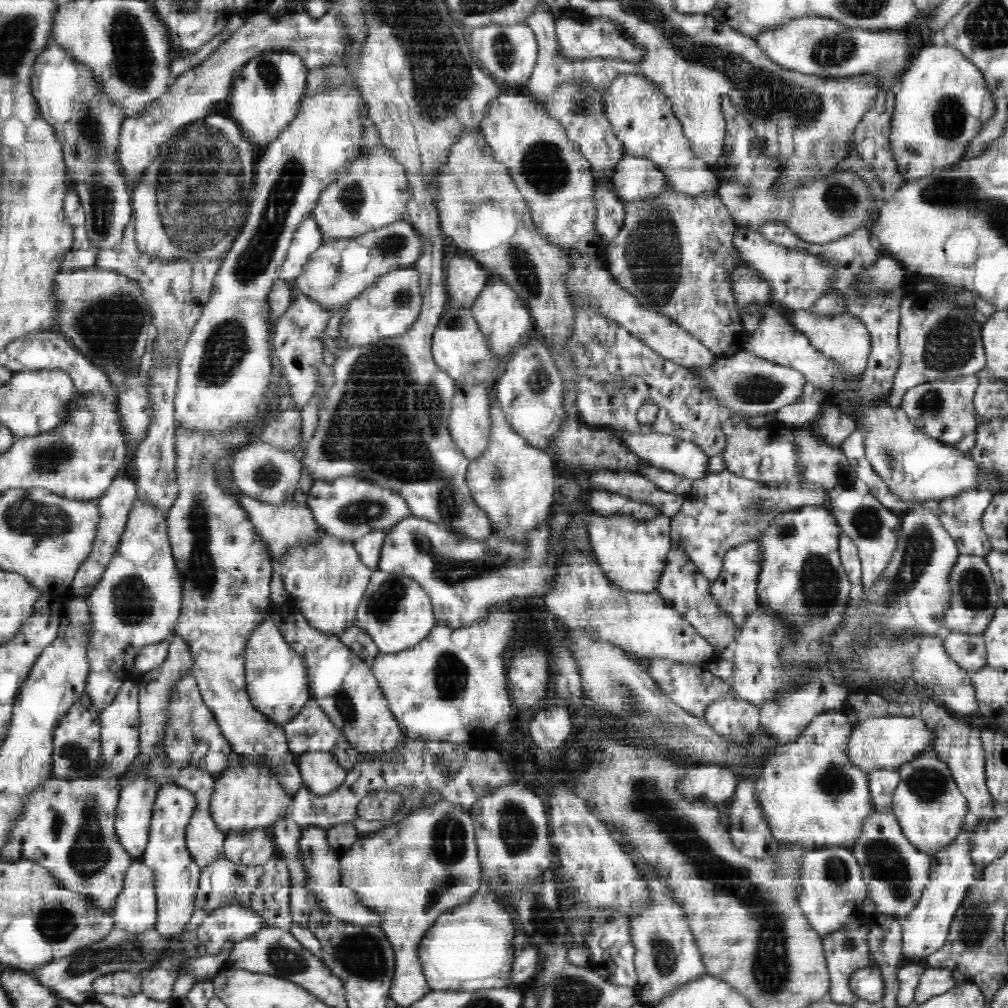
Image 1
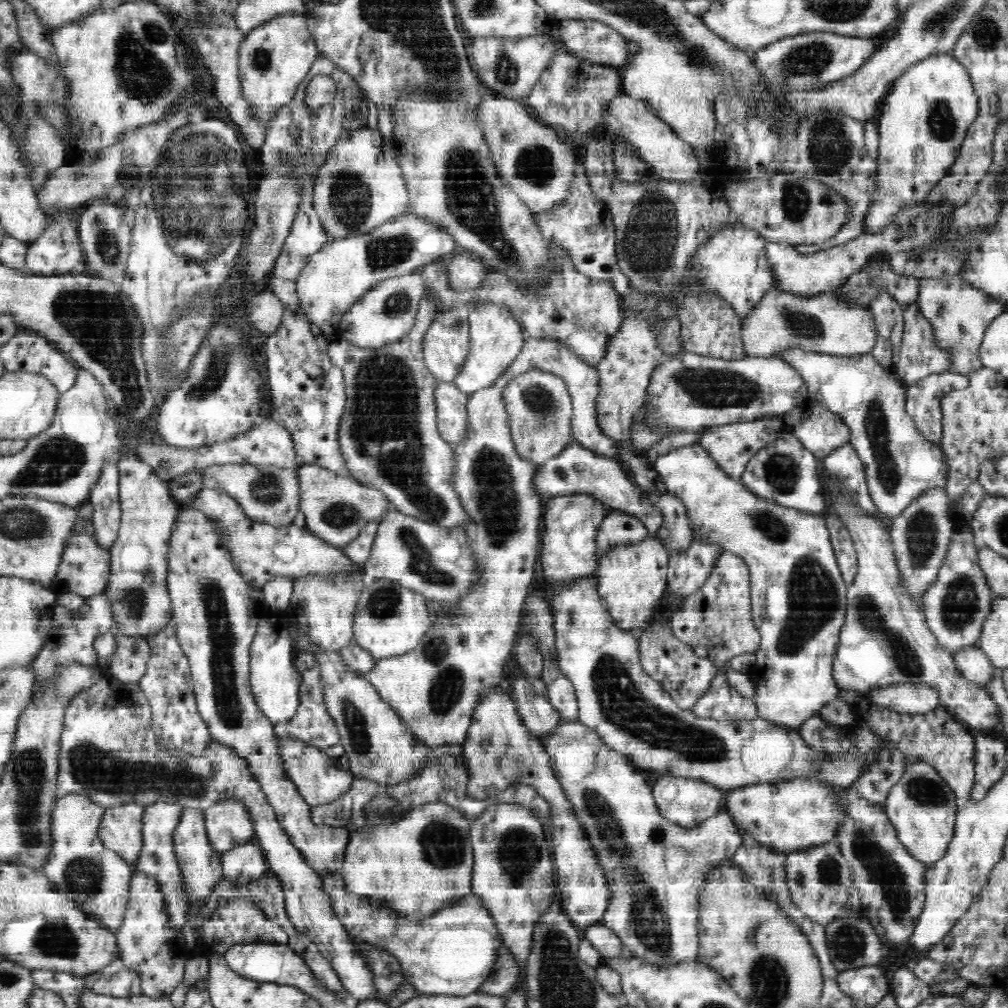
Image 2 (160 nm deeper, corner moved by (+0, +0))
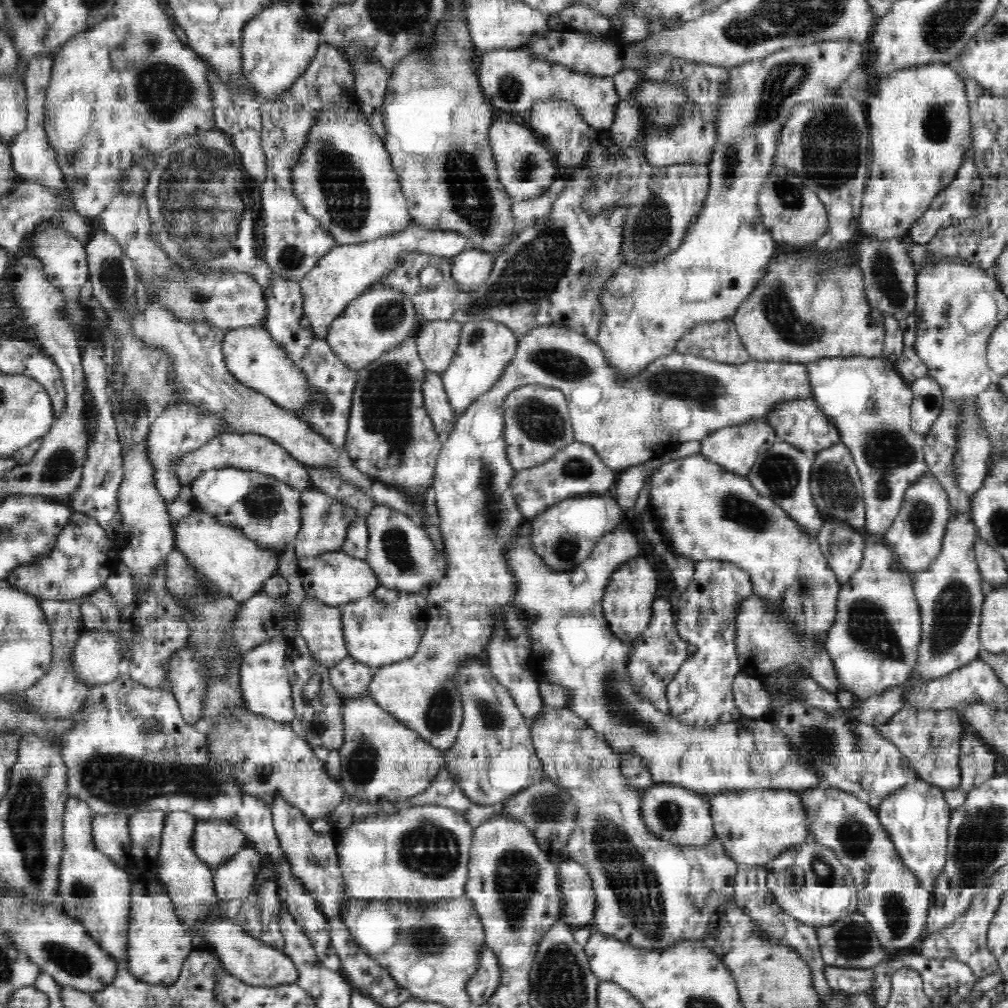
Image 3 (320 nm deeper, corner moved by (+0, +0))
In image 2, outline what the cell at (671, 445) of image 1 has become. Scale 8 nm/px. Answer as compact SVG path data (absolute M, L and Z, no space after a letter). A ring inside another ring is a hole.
M698 443L660 455L653 467L665 484L668 484L665 492L677 496L682 501L683 508L686 508L692 541L693 534L700 531L704 539L708 537L708 541L718 541L726 552L738 553L744 557L750 572L753 621L761 634L755 663L764 666L762 680L766 682L766 688L756 686L754 702L763 719L788 730L800 730L806 720L820 714L824 704L840 700L840 688L833 677L833 662L846 618L848 586L837 565L833 541L824 516L786 508L756 496L741 480L735 480L720 471L709 452Z

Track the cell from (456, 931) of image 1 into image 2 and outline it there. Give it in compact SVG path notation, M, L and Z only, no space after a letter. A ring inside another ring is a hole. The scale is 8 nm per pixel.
M340 871L324 876L322 888L330 897L333 912L342 922L350 937L362 942L375 943L379 948L387 947L389 953L399 960L403 977L412 983L413 987L417 989L418 995L466 996L467 993L477 992L480 985L490 978L496 953L498 948L502 946L504 936L496 930L497 925L493 917L489 910L480 904L479 897L476 895L470 894L462 902L458 902L450 908L444 908L442 911L436 912L434 916L430 916L430 919L422 920L419 923L402 919L386 907L373 908L361 897L345 888Z

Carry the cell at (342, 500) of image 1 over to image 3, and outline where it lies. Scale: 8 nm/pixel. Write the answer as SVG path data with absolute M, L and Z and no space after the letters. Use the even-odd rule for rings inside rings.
M311 484L301 493L301 529L295 537L295 555L298 557L318 556L320 553L338 551L348 535L348 528L356 519L356 509L348 501L326 493Z

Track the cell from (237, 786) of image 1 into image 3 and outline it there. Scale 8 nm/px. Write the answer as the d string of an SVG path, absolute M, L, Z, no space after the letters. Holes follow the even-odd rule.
M219 818L198 820L194 827L194 842L196 855L212 869L249 846L242 830L232 822Z

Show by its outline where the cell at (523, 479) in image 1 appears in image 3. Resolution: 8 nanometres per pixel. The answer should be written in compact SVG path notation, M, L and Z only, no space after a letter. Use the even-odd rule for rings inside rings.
M560 326L538 327L536 330L530 331L528 334L524 335L523 338L518 341L517 352L514 359L508 364L505 372L500 375L500 378L493 384L492 388L490 388L488 392L480 394L480 396L475 399L474 404L470 404L470 406L458 416L456 426L454 426L453 432L446 437L445 443L441 448L441 454L438 455L437 463L435 464L432 490L436 508L438 508L438 512L440 512L440 530L443 536L448 570L446 570L445 578L440 582L436 582L436 584L425 593L427 603L429 604L430 615L426 632L421 638L418 650L416 650L411 657L379 667L369 684L368 695L373 697L382 708L386 709L386 712L395 716L410 730L418 732L420 737L422 737L422 740L425 740L430 746L441 749L444 752L454 744L463 721L463 701L461 700L460 685L458 685L456 681L458 672L462 670L464 662L468 662L468 660L485 661L486 650L488 650L488 646L490 646L492 634L498 630L498 624L502 622L502 616L507 615L510 618L510 606L513 606L514 602L516 602L517 588L515 587L515 584L517 583L517 576L515 576L515 570L511 570L510 568L508 552L516 546L516 540L518 540L518 528L522 528L522 526L528 524L529 521L522 515L520 507L518 507L518 504L516 503L514 492L512 491L512 480L514 480L517 470L509 463L508 452L506 450L505 421L503 420L501 411L504 400L506 400L508 394L524 384L552 385L554 388L561 389L568 401L569 415L574 430L575 441L590 445L604 461L604 464L609 465L610 468L619 472L646 461L660 459L666 454L667 450L684 442L690 440L698 440L700 442L705 440L711 433L714 433L720 428L746 423L757 417L764 417L770 411L774 410L774 408L780 406L780 404L785 404L796 399L811 398L810 377L808 377L807 369L802 363L790 363L789 361L756 361L755 359L751 359L743 364L724 364L721 361L712 361L705 357L691 356L689 353L672 352L671 354L668 354L668 356L662 356L651 363L649 367L636 378L636 380L624 383L621 382L621 378L608 367L608 363L604 361L603 351L602 348L598 346L598 343L591 342L590 339L584 339L582 335L572 331L570 328Z

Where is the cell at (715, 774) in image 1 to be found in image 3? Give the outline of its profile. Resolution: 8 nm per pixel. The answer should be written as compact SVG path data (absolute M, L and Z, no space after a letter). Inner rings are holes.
M658 783L645 790L645 798L642 800L643 816L648 823L651 832L657 834L662 841L680 846L706 847L716 836L713 830L713 808L711 801L706 802L706 798L702 798L700 794L696 794L694 790L684 790L680 785L672 785L669 783Z

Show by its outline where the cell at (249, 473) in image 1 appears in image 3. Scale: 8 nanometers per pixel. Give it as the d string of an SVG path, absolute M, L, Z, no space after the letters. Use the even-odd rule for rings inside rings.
M228 467L205 470L190 484L195 504L204 512L212 513L220 523L236 525L264 547L284 554L288 544L295 540L301 529L301 493L293 485L280 482L267 473L242 471Z

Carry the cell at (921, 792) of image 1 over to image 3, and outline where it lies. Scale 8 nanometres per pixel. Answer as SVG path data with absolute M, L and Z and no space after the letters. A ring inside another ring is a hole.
M922 778L914 780L891 794L876 808L885 832L890 834L901 860L918 877L922 887L931 892L935 878L942 872L947 857L949 820L953 810L946 804L945 790Z

